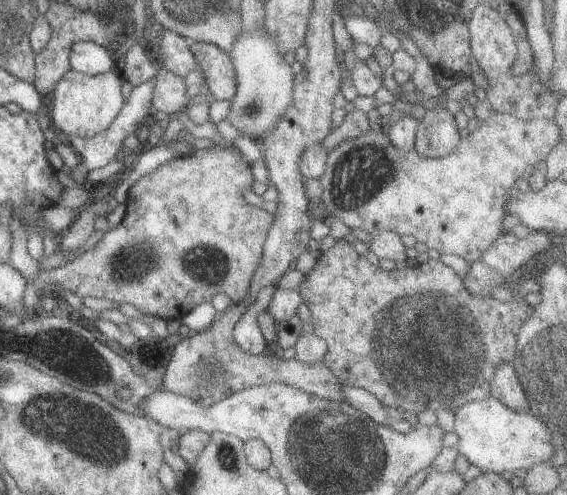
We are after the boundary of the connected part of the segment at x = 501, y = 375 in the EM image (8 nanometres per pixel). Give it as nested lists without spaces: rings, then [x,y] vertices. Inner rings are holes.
[[[499,363],[489,379],[490,396],[513,411],[529,412],[529,407],[517,377],[515,364]]]

